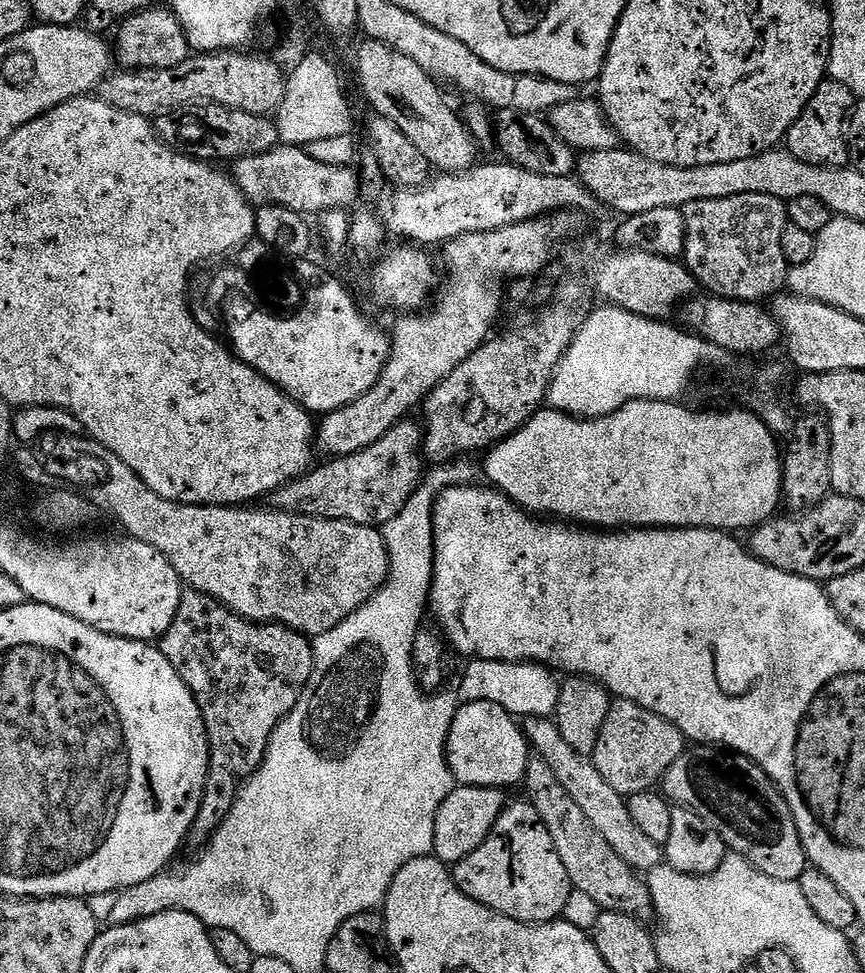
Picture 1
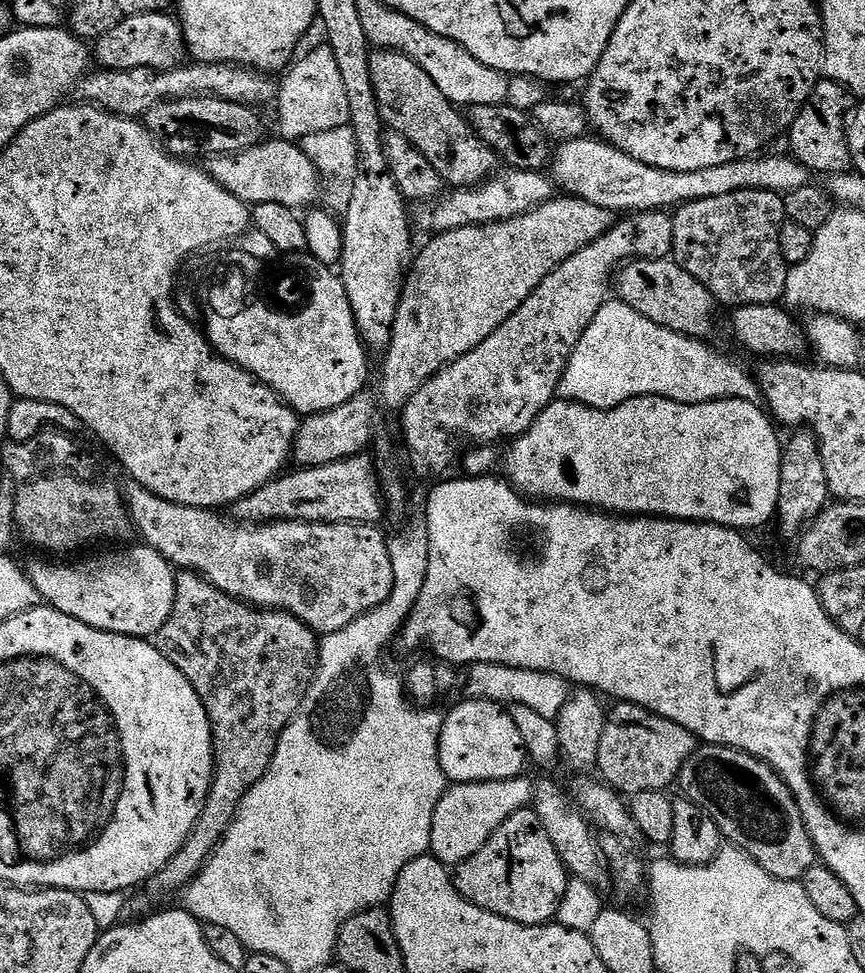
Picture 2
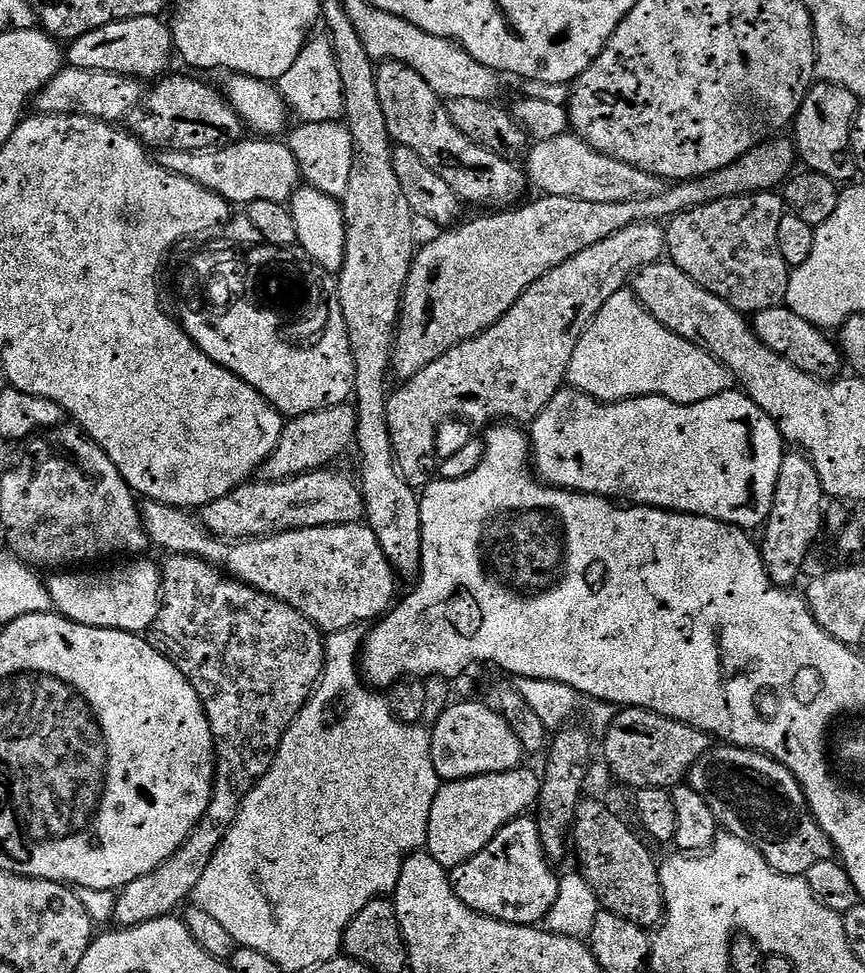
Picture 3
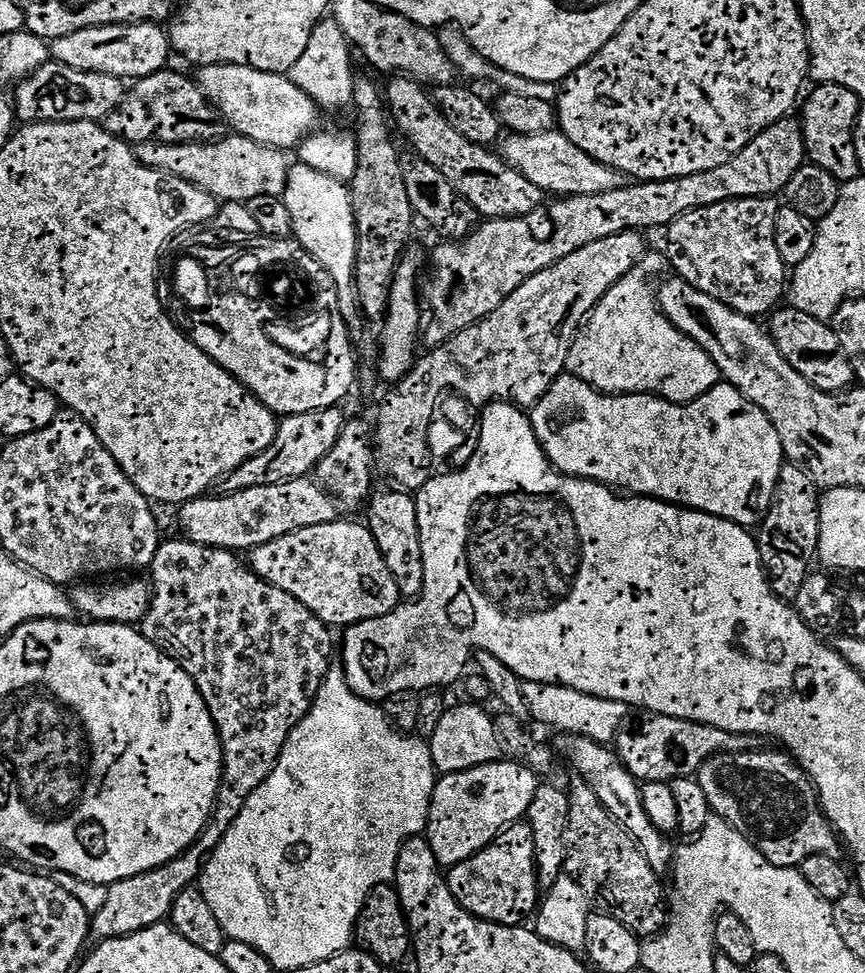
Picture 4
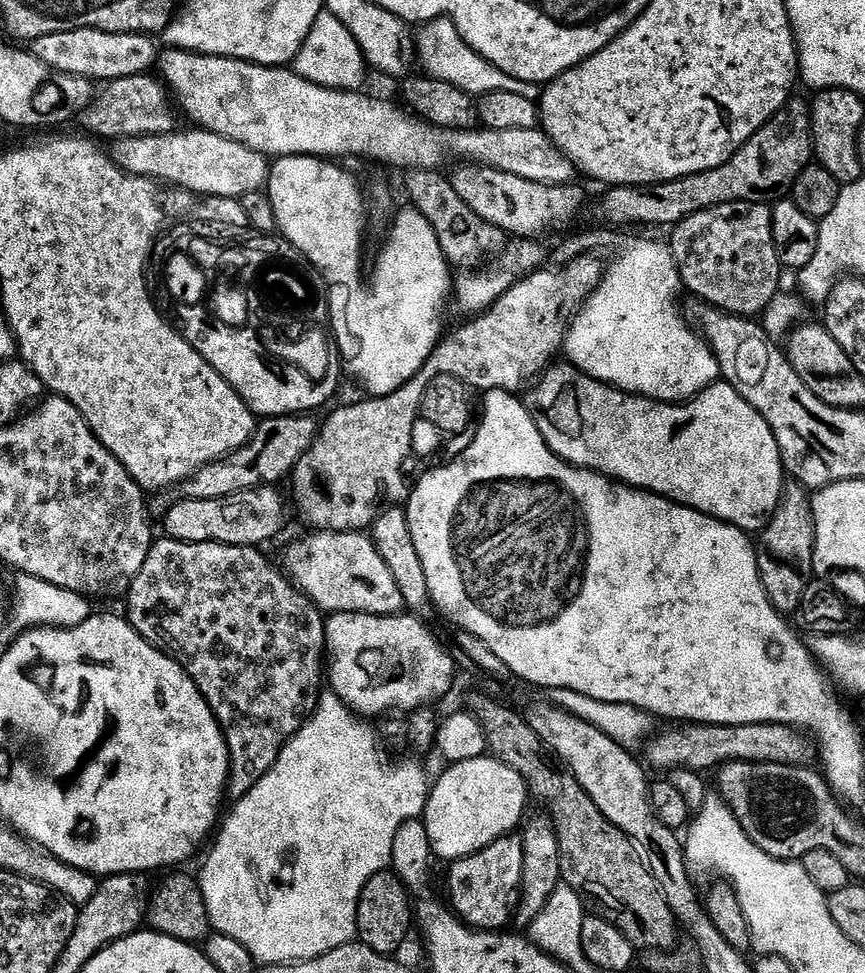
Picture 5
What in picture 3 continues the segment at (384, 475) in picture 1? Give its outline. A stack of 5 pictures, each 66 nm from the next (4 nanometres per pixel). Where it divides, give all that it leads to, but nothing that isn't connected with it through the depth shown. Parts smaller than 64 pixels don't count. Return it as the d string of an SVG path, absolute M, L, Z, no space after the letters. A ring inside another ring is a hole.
M321 470L287 480L245 482L230 494L199 509L198 519L205 530L225 542L258 540L278 532L299 528L325 528L331 524L358 524L365 519L364 496L359 483L344 472Z

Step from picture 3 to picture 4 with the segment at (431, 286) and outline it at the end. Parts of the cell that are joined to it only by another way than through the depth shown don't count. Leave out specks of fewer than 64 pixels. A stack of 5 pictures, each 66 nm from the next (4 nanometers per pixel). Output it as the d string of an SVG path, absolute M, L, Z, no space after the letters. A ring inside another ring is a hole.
M749 144L744 149L748 152L748 156L743 156L740 152L730 162L714 170L673 180L632 182L618 190L608 190L606 194L565 195L563 198L553 199L556 200L553 204L551 201L547 206L525 216L506 218L499 222L485 219L463 240L440 242L432 252L432 269L429 272L427 269L426 279L422 284L423 343L425 340L428 346L444 344L454 334L474 326L482 318L498 310L498 306L502 306L505 298L514 294L514 290L518 290L518 286L522 286L526 278L554 266L554 262L562 262L566 254L574 254L574 250L582 246L590 246L590 242L598 242L602 238L610 238L614 234L622 234L629 230L660 227L663 229L690 211L736 199L736 192L740 192L740 188L744 188L744 192L748 192L748 188L756 188L756 184L760 184L760 176L764 176L764 180L768 180L768 176L772 176L772 180L776 180L776 176L784 180L784 172L780 172L780 168L772 168L772 160L768 160L768 156L756 156L756 148L752 148Z

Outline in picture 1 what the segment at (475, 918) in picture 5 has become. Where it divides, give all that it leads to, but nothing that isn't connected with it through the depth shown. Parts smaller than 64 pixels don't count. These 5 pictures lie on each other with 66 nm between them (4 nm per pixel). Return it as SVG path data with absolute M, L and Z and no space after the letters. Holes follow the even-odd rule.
M531 802L523 803L509 803L504 807L486 842L482 842L482 846L478 846L474 854L462 858L462 862L455 864L451 873L458 890L474 898L474 902L506 918L514 918L520 924L550 924L563 917L567 900L574 889L570 882L570 874L566 874L566 866L562 866L562 858L558 858L558 850L554 850L554 842L550 838L550 830L546 830L546 822L542 822L538 810Z

